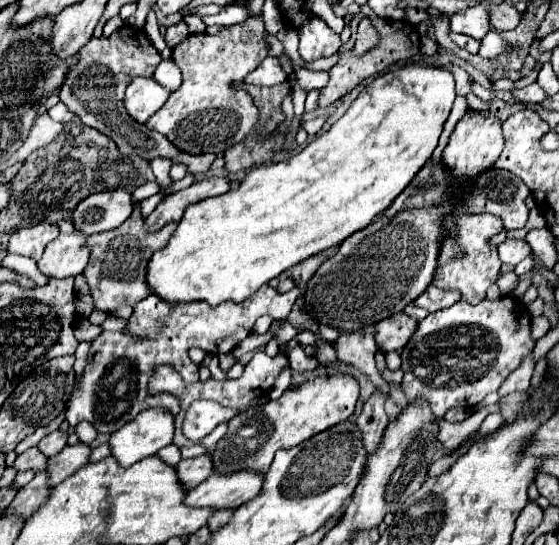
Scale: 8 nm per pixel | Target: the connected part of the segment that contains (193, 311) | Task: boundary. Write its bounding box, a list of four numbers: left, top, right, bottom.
[66,285,296,433]

